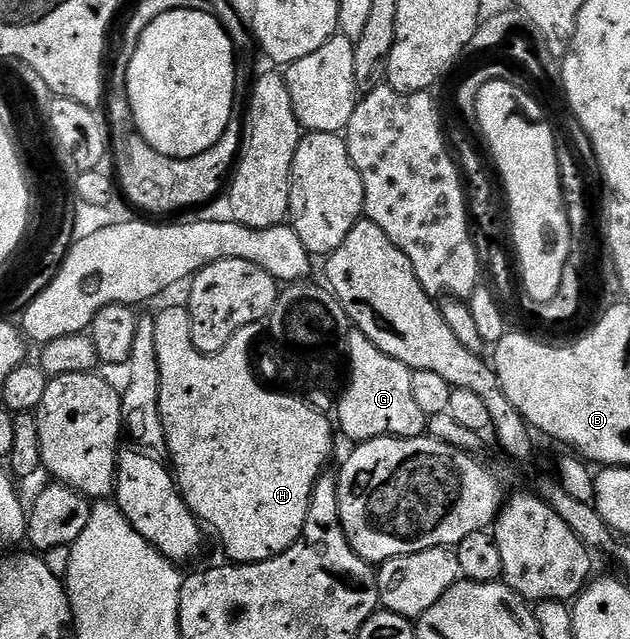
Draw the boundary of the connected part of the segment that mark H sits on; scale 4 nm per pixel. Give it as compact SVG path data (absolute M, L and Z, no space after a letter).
M186 306L167 307L163 312L158 312L155 315L155 324L157 325L157 361L161 369L161 401L159 402L161 405L161 421L167 438L169 463L173 468L179 493L187 503L187 508L195 514L196 519L202 521L206 526L208 523L219 534L219 539L223 542L228 557L231 558L228 560L232 564L261 563L265 559L271 559L274 555L281 554L302 536L303 526L311 508L311 494L315 488L315 483L320 475L324 474L326 467L323 466L326 465L327 458L330 457L331 450L335 447L336 432L333 430L332 420L330 423L324 412L320 411L318 407L311 406L310 402L304 401L298 394L280 393L263 383L251 380L251 375L247 375L247 355L243 355L243 351L247 351L247 338L249 337L247 327L233 333L229 345L225 345L225 349L221 349L216 355L202 355L191 344L189 313Z

